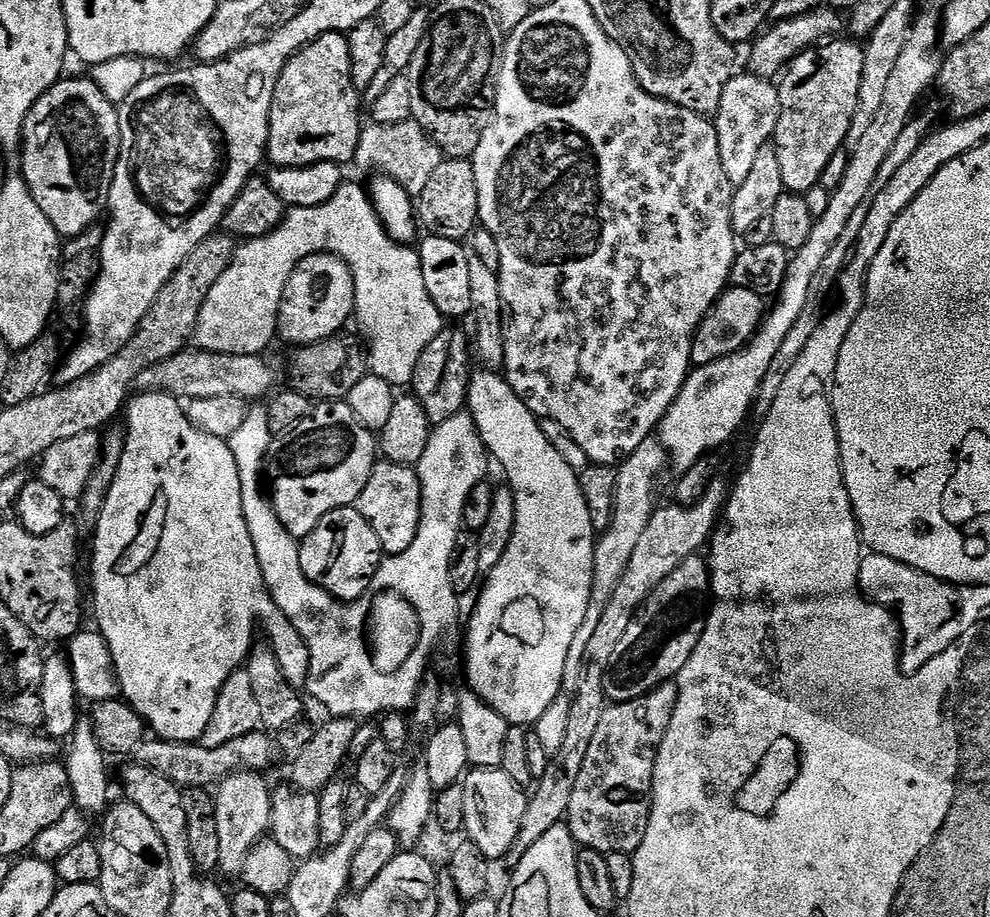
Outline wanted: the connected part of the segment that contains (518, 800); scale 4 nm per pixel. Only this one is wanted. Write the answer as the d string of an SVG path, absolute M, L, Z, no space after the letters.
M472 768L463 777L464 829L467 839L482 850L485 858L497 862L516 847L518 830L526 814L529 793L520 787L509 774L499 768Z

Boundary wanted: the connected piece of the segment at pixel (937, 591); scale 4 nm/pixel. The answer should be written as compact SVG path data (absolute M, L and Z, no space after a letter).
M869 551L867 555L861 559L860 562L860 586L859 589L861 593L867 599L871 600L872 603L882 606L887 612L891 612L893 616L896 617L901 632L908 628L908 640L948 640L948 622L946 620L949 615L950 605L949 605L949 587L950 582L945 577L934 578L934 574L926 574L922 570L914 570L914 566L906 566L906 562L898 562L894 558L886 558L882 554L877 552Z

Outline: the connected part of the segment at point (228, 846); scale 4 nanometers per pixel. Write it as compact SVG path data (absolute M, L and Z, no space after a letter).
M244 770L223 781L215 789L216 821L218 822L218 854L221 873L239 877L244 871L244 863L259 840L269 835L272 826L273 789L256 770Z

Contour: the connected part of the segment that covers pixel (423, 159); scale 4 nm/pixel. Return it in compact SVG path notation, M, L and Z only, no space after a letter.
M415 122L394 126L369 123L360 133L359 155L368 159L368 168L372 174L388 176L414 198L418 198L422 190L426 190L426 182L430 182L430 174L438 170L442 159L440 147Z

